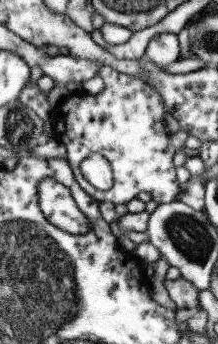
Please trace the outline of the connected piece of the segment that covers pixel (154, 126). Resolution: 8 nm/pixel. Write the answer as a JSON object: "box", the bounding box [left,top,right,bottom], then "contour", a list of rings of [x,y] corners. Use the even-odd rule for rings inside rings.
{"box":[51,67,181,204],"contour":[[[102,67],[98,76],[104,80],[105,88],[96,96],[78,97],[71,93],[53,110],[51,119],[58,139],[65,148],[74,181],[90,198],[112,204],[126,204],[136,199],[138,192],[148,192],[151,200],[158,203],[174,201],[181,184],[175,180],[172,156],[177,151],[168,141],[169,133],[164,129],[165,110],[162,98],[153,86],[126,74]],[[90,153],[98,153],[108,160],[113,175],[112,186],[96,190],[85,182],[79,172],[80,162]]]}

